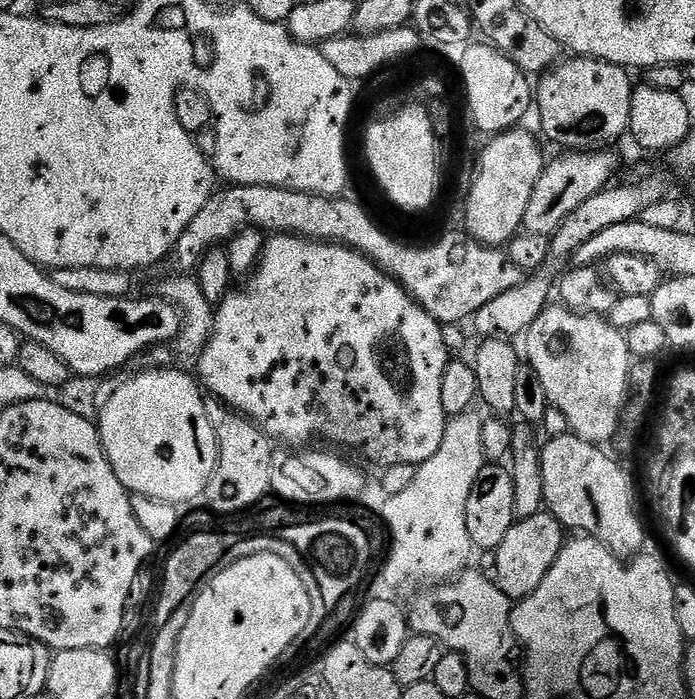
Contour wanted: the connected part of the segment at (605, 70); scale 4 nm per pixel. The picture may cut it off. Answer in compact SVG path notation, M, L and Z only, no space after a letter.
M568 58L555 65L539 77L540 85L534 88L534 108L540 111L540 128L544 131L545 141L553 140L561 144L564 150L600 150L611 140L628 132L630 122L630 102L634 81L631 80L629 69L611 64L605 60L590 60L587 58Z

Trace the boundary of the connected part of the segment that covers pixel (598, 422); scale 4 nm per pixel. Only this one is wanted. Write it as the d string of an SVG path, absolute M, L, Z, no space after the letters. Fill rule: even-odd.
M552 302L542 310L542 314L538 314L538 318L534 318L522 343L527 367L538 374L542 387L546 390L549 405L562 410L571 435L597 446L607 445L619 430L620 416L628 400L628 383L631 381L634 357L628 349L627 335L603 316L586 316L582 312L565 308L559 302Z

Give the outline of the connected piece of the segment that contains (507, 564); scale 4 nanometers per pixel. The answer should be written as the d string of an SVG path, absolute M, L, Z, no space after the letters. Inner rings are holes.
M547 510L536 512L533 516L517 519L512 528L502 538L502 542L494 549L496 556L496 572L494 579L500 587L500 592L506 594L508 599L519 602L526 599L538 586L542 586L542 578L554 566L558 554L564 549L566 543L566 529L563 524L556 521L555 516Z

